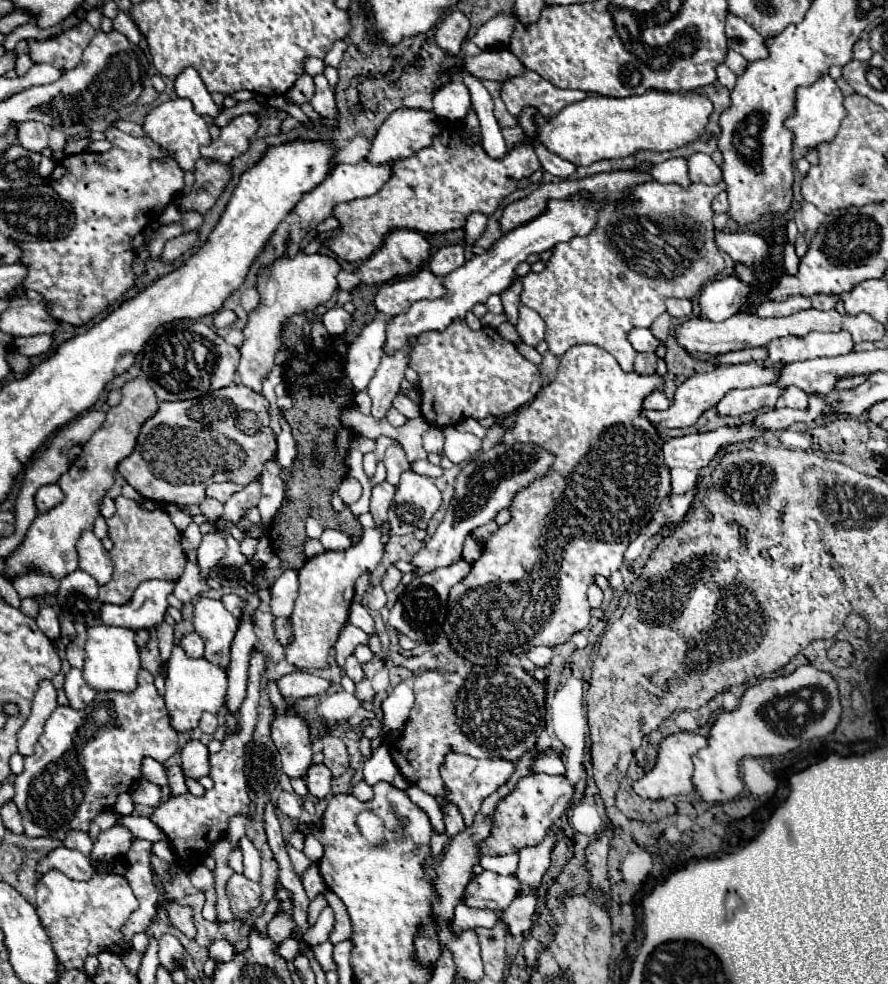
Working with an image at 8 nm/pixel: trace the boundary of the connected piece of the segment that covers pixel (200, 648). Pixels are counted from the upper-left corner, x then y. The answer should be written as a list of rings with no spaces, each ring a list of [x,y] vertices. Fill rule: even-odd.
[[[190,632],[186,634],[182,640],[180,640],[180,648],[186,652],[188,658],[200,658],[204,654],[204,644],[200,642],[200,636],[196,632]]]

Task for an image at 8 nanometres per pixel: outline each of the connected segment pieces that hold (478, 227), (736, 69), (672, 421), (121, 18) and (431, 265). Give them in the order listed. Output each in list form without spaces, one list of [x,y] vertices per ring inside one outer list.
[[[472,212],[472,214],[468,216],[468,220],[466,220],[466,228],[464,228],[468,240],[474,240],[474,238],[482,236],[484,226],[486,226],[486,216],[484,216],[482,212]]]
[[[728,50],[728,54],[726,54],[726,60],[724,60],[724,64],[734,72],[734,74],[742,74],[744,72],[744,68],[746,68],[746,60],[740,56],[740,54],[736,54],[734,50]]]
[[[742,362],[742,364],[728,364],[728,366],[718,366],[710,372],[704,374],[694,374],[688,380],[684,380],[676,394],[674,400],[670,404],[668,410],[644,410],[644,416],[652,422],[652,424],[660,424],[664,428],[686,428],[692,426],[698,416],[706,410],[710,410],[712,406],[716,406],[716,402],[730,392],[732,388],[752,388],[752,386],[762,386],[762,384],[770,384],[776,376],[778,376],[778,368],[782,366],[782,362],[776,362],[776,366],[764,366],[758,362]]]
[[[118,12],[118,16],[112,20],[112,24],[114,24],[114,30],[124,34],[132,44],[140,42],[140,30],[136,28],[136,24],[132,22],[132,18],[126,12]]]
[[[446,246],[440,248],[428,262],[426,268],[434,274],[434,276],[444,276],[448,274],[448,270],[454,270],[456,266],[460,266],[460,262],[464,262],[464,246]]]

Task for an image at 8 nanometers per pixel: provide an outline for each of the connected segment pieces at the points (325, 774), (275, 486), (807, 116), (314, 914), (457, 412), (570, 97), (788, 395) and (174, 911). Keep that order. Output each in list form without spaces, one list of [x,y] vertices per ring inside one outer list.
[[[310,764],[306,776],[304,776],[306,788],[312,796],[316,796],[318,800],[326,798],[330,794],[330,782],[332,782],[332,774],[324,764]]]
[[[270,458],[264,464],[264,470],[260,474],[260,484],[262,484],[262,498],[260,498],[260,504],[258,504],[260,522],[252,524],[250,530],[244,530],[244,536],[250,536],[250,538],[262,538],[262,534],[264,534],[270,518],[276,514],[276,510],[282,504],[284,482],[280,478],[278,458]]]
[[[828,74],[820,76],[820,80],[812,86],[800,86],[796,90],[796,114],[786,122],[786,126],[794,132],[794,144],[802,150],[808,150],[816,148],[820,142],[830,142],[840,128],[840,120],[846,116],[846,108],[842,102],[844,94],[840,92],[836,80]]]
[[[320,893],[313,901],[310,902],[308,908],[308,922],[313,926],[318,919],[321,911],[328,905],[324,894]]]
[[[452,322],[442,332],[424,332],[416,338],[408,366],[418,372],[418,392],[420,392],[420,410],[428,424],[446,428],[458,424],[462,418],[484,418],[486,414],[510,414],[516,408],[530,402],[542,388],[540,370],[528,362],[512,342],[506,342],[492,328],[472,330],[466,322]]]
[[[524,68],[520,76],[502,82],[500,98],[506,104],[508,112],[518,120],[522,110],[528,106],[534,106],[544,116],[558,114],[564,106],[578,102],[578,92],[568,94],[568,90],[556,88],[534,70]]]
[[[786,386],[784,392],[780,394],[780,398],[776,400],[774,408],[786,408],[786,406],[790,406],[790,408],[800,408],[800,410],[804,410],[806,404],[808,404],[806,392],[802,392],[802,390],[796,388],[796,386]]]
[[[168,904],[168,914],[170,920],[176,928],[180,928],[188,938],[192,938],[196,934],[196,928],[192,924],[192,910],[190,908],[182,908],[178,904]]]

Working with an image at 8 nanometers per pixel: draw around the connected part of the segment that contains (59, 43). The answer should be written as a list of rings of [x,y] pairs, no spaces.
[[[84,20],[82,24],[44,42],[30,42],[32,62],[50,62],[58,70],[72,70],[80,64],[84,46],[94,38],[96,30]]]

